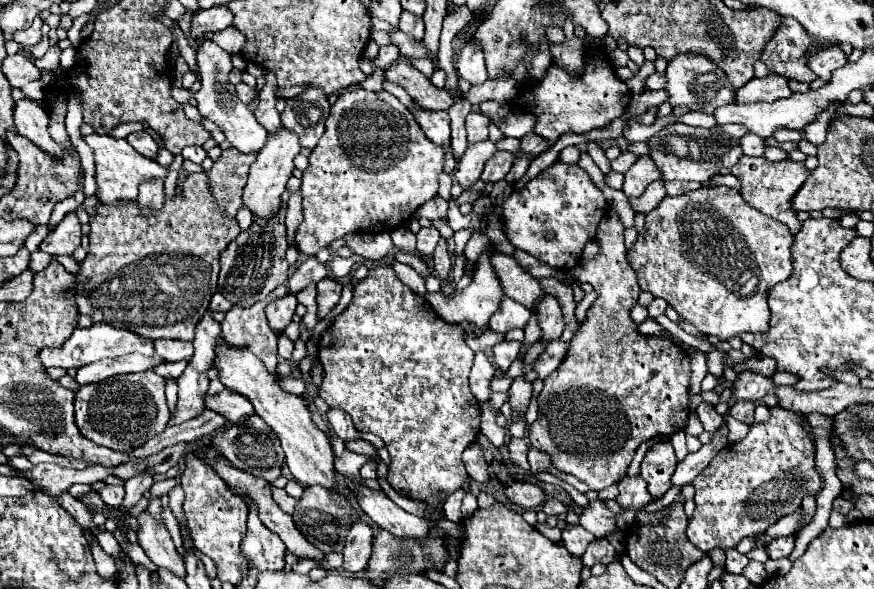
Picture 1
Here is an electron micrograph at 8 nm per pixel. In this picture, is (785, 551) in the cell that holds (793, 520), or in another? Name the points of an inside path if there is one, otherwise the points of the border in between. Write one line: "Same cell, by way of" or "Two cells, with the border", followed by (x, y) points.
Two cells, with the border (764, 548), (768, 546), (768, 544), (772, 542), (773, 539), (778, 539), (784, 536), (793, 536)

